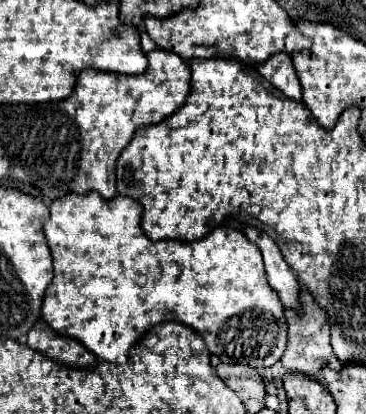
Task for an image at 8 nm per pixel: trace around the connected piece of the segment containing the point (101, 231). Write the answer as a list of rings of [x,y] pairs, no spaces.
[[[69,193],[61,199],[55,199],[49,207],[51,217],[49,221],[45,221],[43,229],[45,229],[45,237],[53,255],[53,267],[55,267],[55,277],[49,283],[45,297],[43,297],[43,307],[41,307],[41,315],[45,319],[45,323],[57,333],[57,335],[65,335],[65,337],[73,337],[79,343],[83,343],[85,347],[89,347],[89,351],[93,351],[101,361],[109,361],[109,363],[117,363],[123,365],[129,359],[129,351],[131,347],[157,323],[163,321],[177,321],[183,325],[189,325],[191,329],[199,331],[199,335],[205,339],[207,347],[211,353],[215,353],[223,363],[245,363],[249,367],[261,369],[261,367],[271,367],[273,363],[277,363],[287,347],[287,321],[285,321],[285,313],[283,313],[283,305],[277,297],[277,293],[271,289],[271,285],[267,283],[267,275],[263,271],[263,259],[261,253],[257,249],[255,243],[251,243],[249,239],[245,239],[245,235],[237,229],[231,227],[215,227],[209,235],[205,235],[205,239],[197,239],[193,243],[183,243],[183,241],[151,241],[145,237],[143,229],[141,229],[141,213],[143,207],[131,199],[131,197],[123,197],[117,195],[115,199],[103,199],[101,195],[89,193],[89,195],[77,195],[77,193]]]

